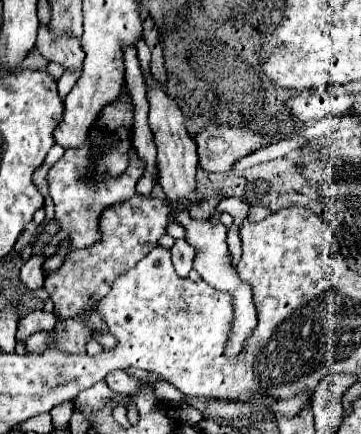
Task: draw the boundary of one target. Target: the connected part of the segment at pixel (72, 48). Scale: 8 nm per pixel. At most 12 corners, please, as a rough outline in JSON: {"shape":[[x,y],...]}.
{"shape":[[39,27],[37,49],[65,71],[81,71],[79,39],[51,41],[47,27]]}

